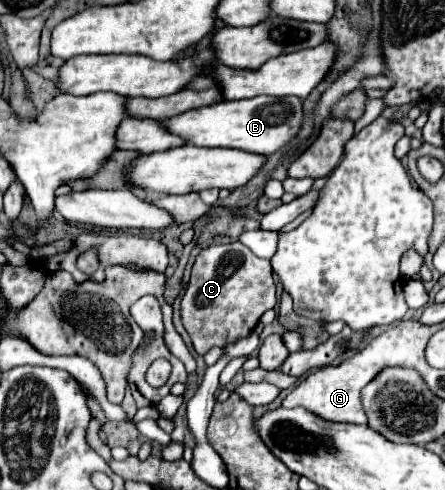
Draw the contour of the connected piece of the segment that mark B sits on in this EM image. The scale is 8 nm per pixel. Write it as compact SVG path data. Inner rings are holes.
M260 95L254 99L240 101L220 101L208 107L190 109L190 113L180 113L162 121L162 127L178 135L184 143L196 147L224 147L242 149L250 153L270 155L276 153L284 143L288 143L300 129L302 123L302 99L298 97L270 97Z

